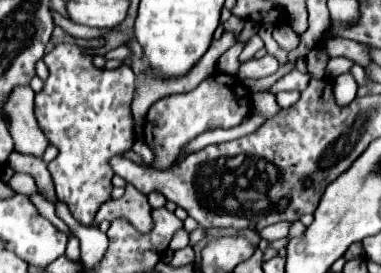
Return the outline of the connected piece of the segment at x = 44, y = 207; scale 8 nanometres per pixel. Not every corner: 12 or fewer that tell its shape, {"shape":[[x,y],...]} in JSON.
{"shape":[[40,194],[29,196],[38,212],[60,231],[69,227],[56,216],[54,205]]}

